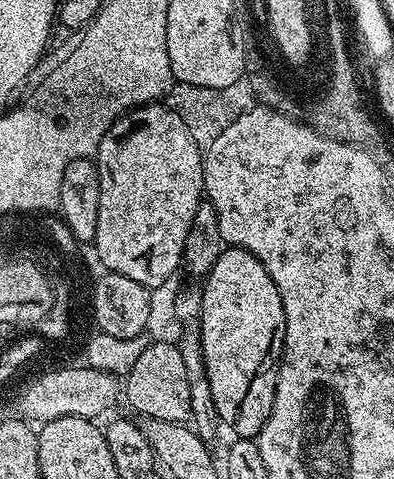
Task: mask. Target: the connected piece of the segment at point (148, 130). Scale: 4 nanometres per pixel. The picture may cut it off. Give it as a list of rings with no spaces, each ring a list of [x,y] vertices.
[[[165,102],[145,103],[142,107],[131,107],[126,114],[121,115],[110,128],[102,135],[98,146],[96,162],[100,173],[100,213],[96,221],[96,237],[93,246],[98,249],[98,259],[103,268],[120,273],[124,277],[132,277],[132,281],[140,281],[148,289],[158,289],[174,275],[174,270],[179,270],[184,249],[184,237],[188,237],[188,229],[192,229],[192,217],[196,217],[196,209],[204,201],[204,188],[202,185],[202,157],[200,146],[189,135],[177,110],[173,106],[165,107]]]

